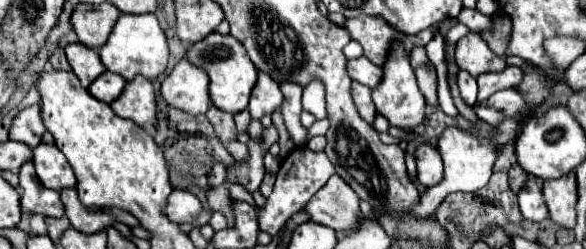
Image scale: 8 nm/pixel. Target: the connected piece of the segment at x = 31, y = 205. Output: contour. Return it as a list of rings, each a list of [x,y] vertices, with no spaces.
[[[27,160],[19,170],[19,188],[21,188],[21,208],[25,212],[53,218],[61,218],[65,214],[63,204],[59,200],[59,192],[43,188],[43,184],[39,184],[31,160]]]

